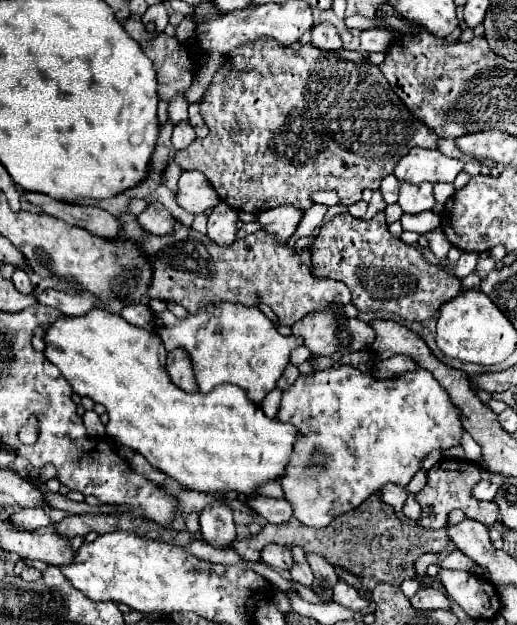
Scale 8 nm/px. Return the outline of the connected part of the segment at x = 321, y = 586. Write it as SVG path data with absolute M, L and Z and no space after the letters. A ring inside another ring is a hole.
M312 552L306 554L306 560L314 572L314 586L312 590L320 596L322 602L330 602L332 600L332 586L336 584L338 576L334 572L334 566L328 564L326 560L322 560L322 556L314 556Z

